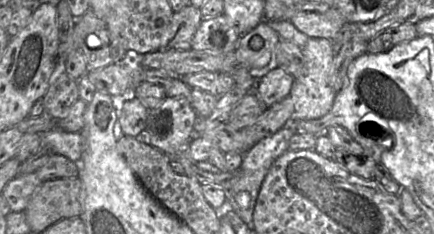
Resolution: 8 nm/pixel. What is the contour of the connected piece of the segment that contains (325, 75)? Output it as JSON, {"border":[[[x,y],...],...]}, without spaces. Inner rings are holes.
{"border":[[[308,38],[302,48],[302,54],[304,64],[301,75],[294,78],[288,95],[294,102],[294,112],[291,119],[319,119],[329,113],[337,93],[331,85],[335,44],[327,38]]]}

